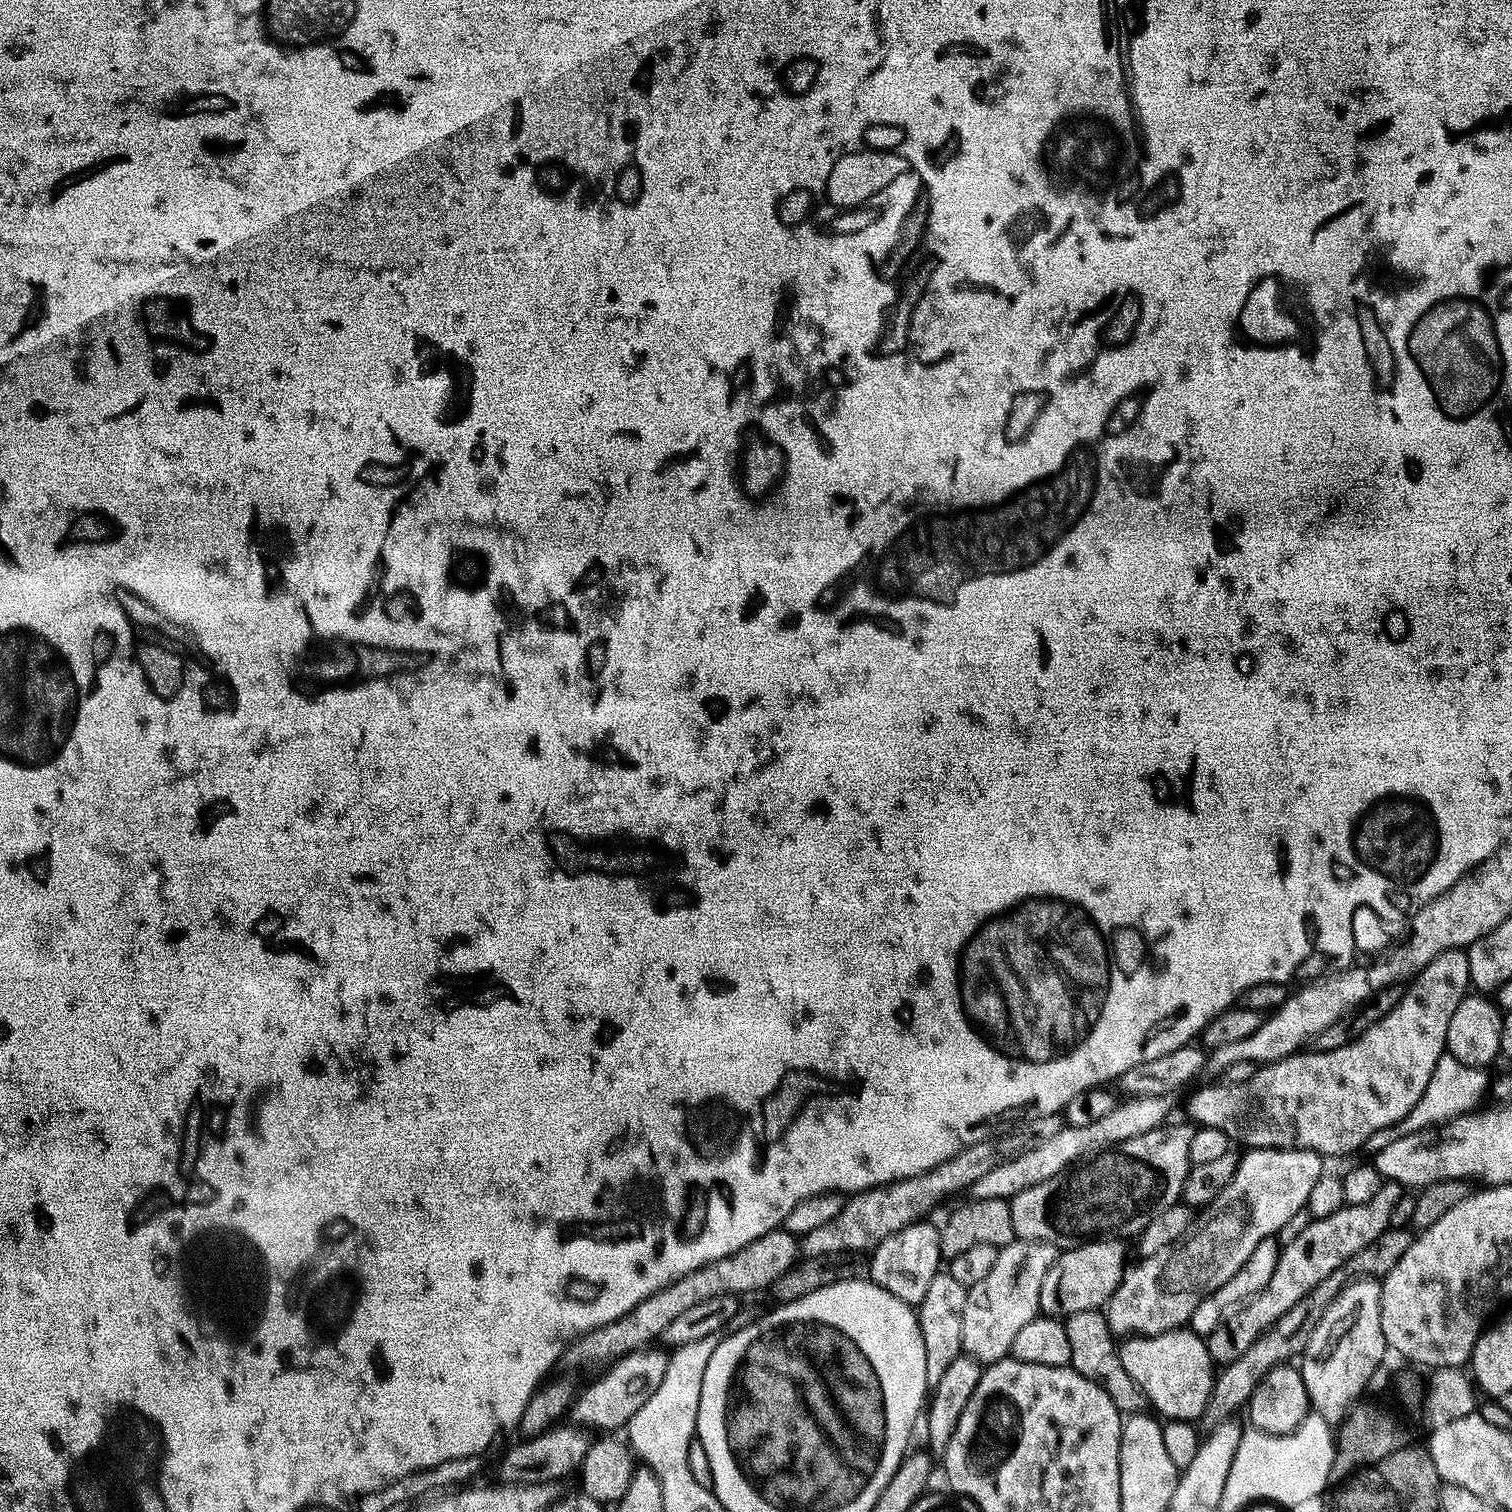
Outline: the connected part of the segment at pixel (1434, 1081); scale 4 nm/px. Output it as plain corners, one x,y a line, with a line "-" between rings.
1447,1054
1438,1058
1438,1066
1434,1066
1434,1074
1430,1074
1430,1083
1426,1090
1422,1090
1422,1098
1394,1126
1386,1126
1378,1130
1378,1134
1370,1134
1370,1138
1364,1143
1363,1151
1374,1154
1382,1150
1382,1146
1390,1146
1390,1142
1398,1142
1398,1138
1406,1138
1406,1134
1414,1134
1423,1128
1435,1128
1437,1124
1444,1124
1447,1120
1453,1120
1456,1116
1463,1116
1465,1112
1471,1112
1476,1104
1490,1092
1489,1073
1482,1068
1466,1066
1466,1062
1458,1062
1458,1058

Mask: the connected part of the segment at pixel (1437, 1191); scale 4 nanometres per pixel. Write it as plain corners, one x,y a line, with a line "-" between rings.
1443,1180
1419,1189
1411,1225
1407,1228
1389,1226
1382,1234
1378,1234
1378,1238
1374,1238
1374,1242
1370,1242
1370,1246
1362,1246
1362,1250
1358,1250
1358,1254
1354,1254
1354,1258
1350,1258
1345,1264
1338,1266
1338,1270
1334,1270
1334,1274
1326,1277
1326,1284
1330,1286
1330,1296
1337,1296
1349,1282
1357,1278
1382,1278
1390,1270
1394,1270
1398,1258
1402,1258
1402,1254
1406,1254
1406,1250
1410,1250
1417,1235
1426,1231
1430,1226
1434,1226
1434,1222
1438,1222
1438,1218
1442,1218
1442,1214
1447,1214
1453,1206
1458,1206
1458,1202
1462,1202
1462,1198
1466,1198
1468,1195
1470,1195
1470,1184
1466,1180

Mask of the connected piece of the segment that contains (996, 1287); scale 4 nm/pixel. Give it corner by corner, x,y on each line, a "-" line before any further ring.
1011,1240
1005,1248
999,1249
990,1274
980,1282
967,1287
966,1306
962,1310
962,1352
965,1356
973,1356
982,1366
997,1364
999,1360
1009,1355
1014,1334
1026,1326
1035,1316
1041,1315
1039,1295
1042,1280
1046,1272
1054,1266
1058,1249
1053,1244
1038,1242
1037,1240

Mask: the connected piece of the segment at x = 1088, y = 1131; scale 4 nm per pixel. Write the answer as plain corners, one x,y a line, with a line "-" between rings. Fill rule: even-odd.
1134,1096
1123,1099
1110,1114
1103,1115
1098,1122
1093,1122
1090,1126
1067,1125
1047,1142
1034,1146
1034,1150
1026,1150
1026,1154
1003,1160
1001,1164
994,1166
994,1170
989,1170
983,1178
974,1182
970,1189
971,1195
977,1200
998,1198
1011,1201
1022,1190
1030,1190
1030,1186
1038,1186
1038,1182
1046,1182
1046,1178
1062,1174
1089,1154
1099,1152
1101,1148
1112,1148
1118,1142
1126,1142
1126,1138
1138,1138
1138,1134
1146,1134
1161,1127
1171,1117
1168,1115
1172,1112
1172,1102
1172,1096

